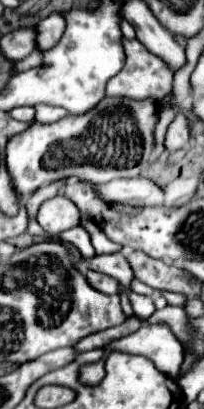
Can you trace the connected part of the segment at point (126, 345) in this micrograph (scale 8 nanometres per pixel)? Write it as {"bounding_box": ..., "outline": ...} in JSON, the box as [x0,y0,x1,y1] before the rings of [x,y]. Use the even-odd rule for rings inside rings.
{"bounding_box":[103,323,183,379],"outline":[[[143,323],[139,331],[103,345],[103,359],[111,353],[137,353],[149,357],[155,367],[175,379],[183,359],[183,347],[167,323]]]}

